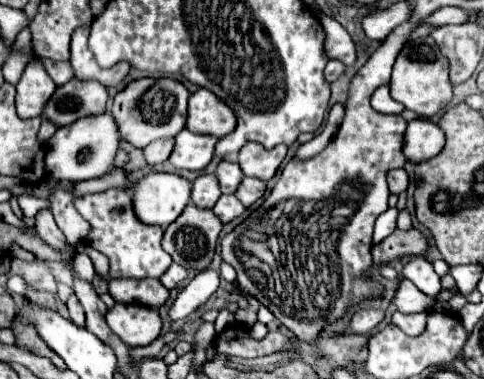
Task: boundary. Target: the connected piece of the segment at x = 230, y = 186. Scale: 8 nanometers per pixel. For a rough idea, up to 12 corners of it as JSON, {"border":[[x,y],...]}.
{"border":[[222,160],[216,176],[222,194],[234,194],[244,178],[238,162]]}

